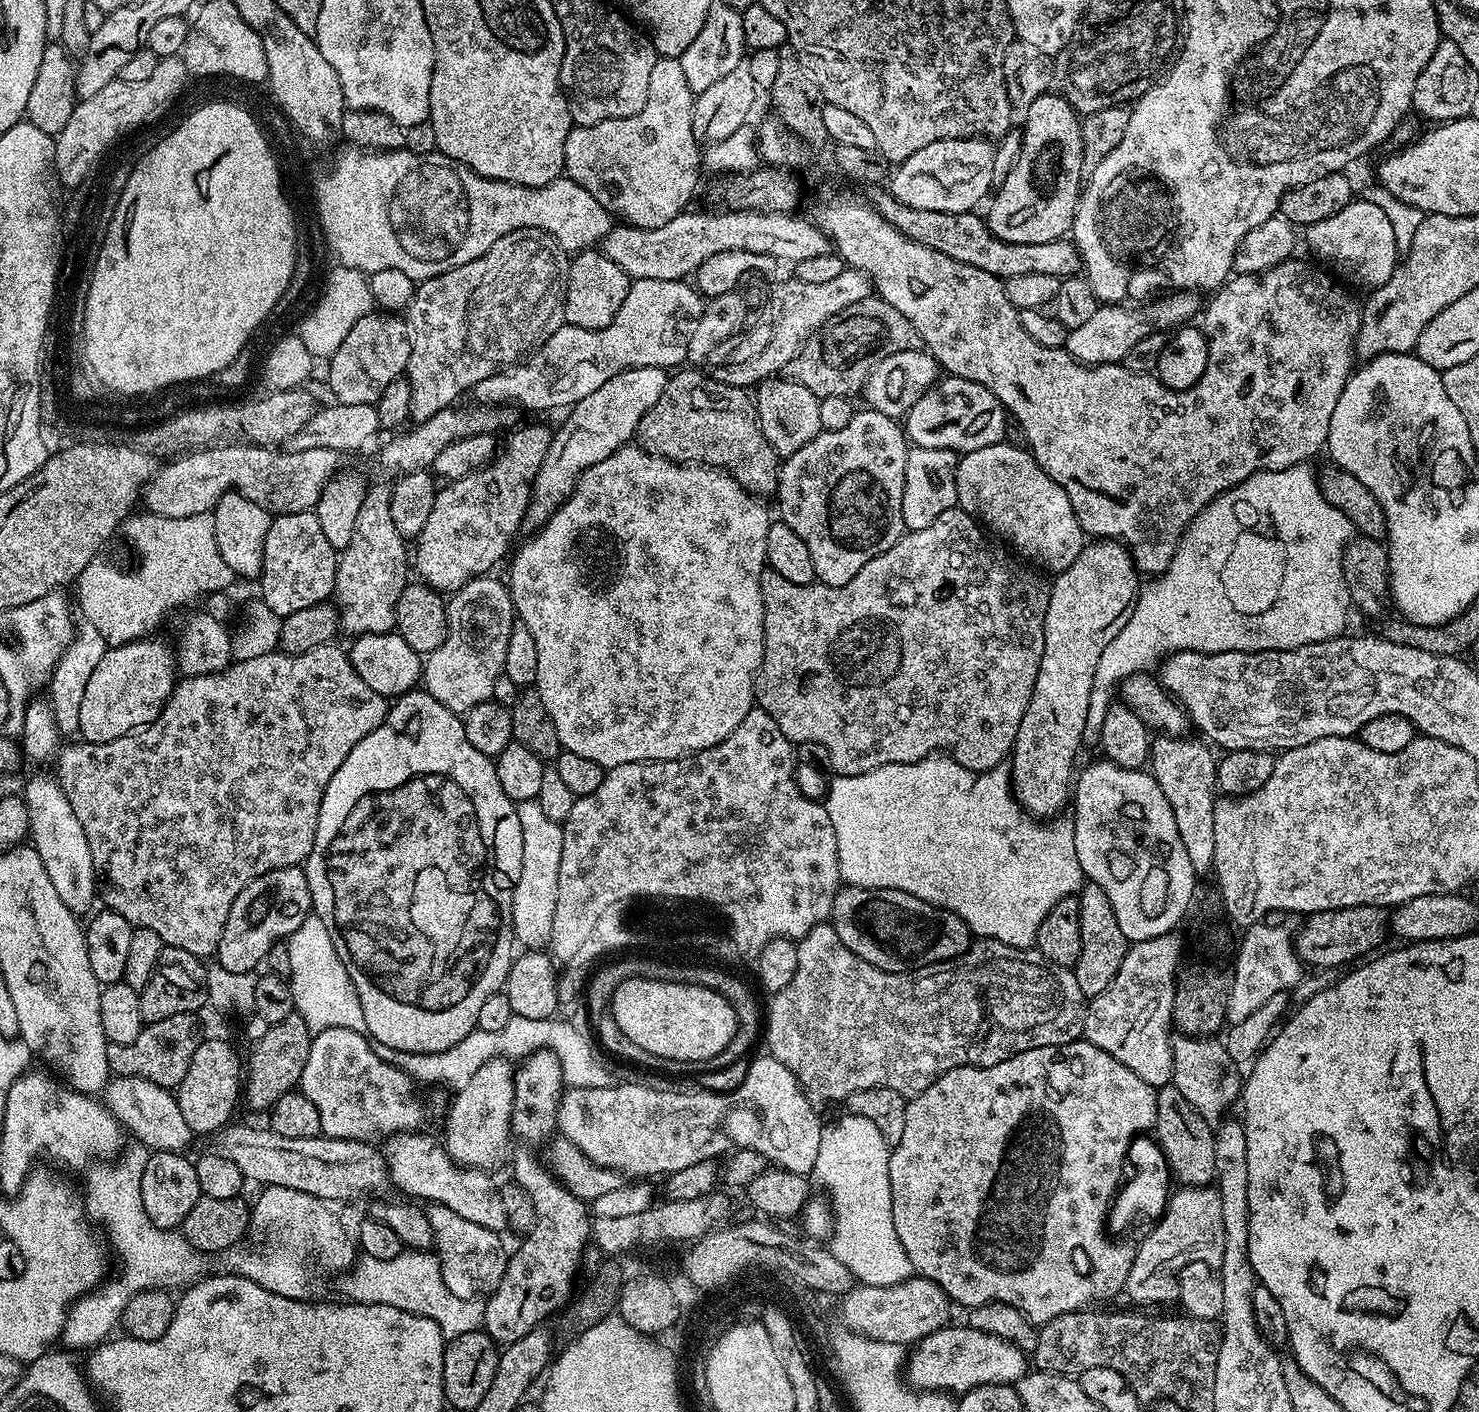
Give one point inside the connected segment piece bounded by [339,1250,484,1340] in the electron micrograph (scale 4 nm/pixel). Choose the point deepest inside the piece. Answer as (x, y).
(413, 1282)

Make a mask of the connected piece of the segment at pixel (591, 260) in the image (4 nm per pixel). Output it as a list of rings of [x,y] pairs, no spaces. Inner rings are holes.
[[[585,250],[575,253],[568,266],[568,289],[564,291],[564,319],[567,323],[579,328],[605,328],[614,322],[614,314],[618,314],[622,302],[626,302],[630,277],[600,250]]]

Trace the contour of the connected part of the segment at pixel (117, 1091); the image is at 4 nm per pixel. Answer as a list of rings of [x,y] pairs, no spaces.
[[[112,1076],[102,1093],[102,1103],[131,1135],[132,1132],[136,1135],[139,1143],[152,1152],[183,1153],[184,1147],[194,1140],[190,1126],[186,1126],[186,1118],[182,1118],[182,1110],[178,1110],[175,1095],[154,1082],[146,1082],[146,1078]]]

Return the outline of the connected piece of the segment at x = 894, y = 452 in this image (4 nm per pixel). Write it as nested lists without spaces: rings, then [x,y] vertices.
[[[865,407],[858,410],[842,430],[821,430],[802,446],[802,450],[781,463],[780,484],[774,493],[775,499],[780,499],[779,519],[806,542],[819,583],[829,584],[832,588],[846,586],[870,558],[878,558],[878,554],[890,550],[890,546],[904,535],[902,490],[909,447],[910,441],[903,427],[893,417]]]

